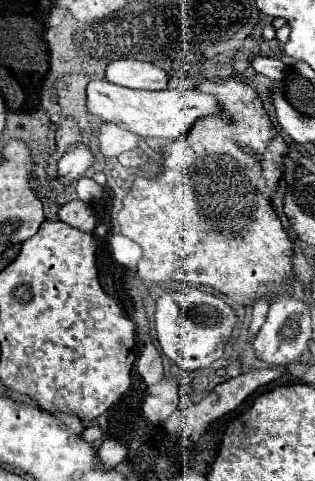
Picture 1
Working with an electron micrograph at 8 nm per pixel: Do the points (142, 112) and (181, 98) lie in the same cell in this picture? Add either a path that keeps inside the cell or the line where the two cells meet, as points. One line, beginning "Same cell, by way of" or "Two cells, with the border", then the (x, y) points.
Same cell, by way of (163, 117)

